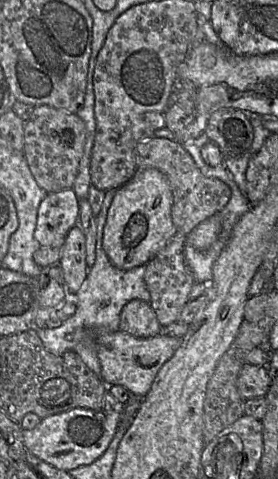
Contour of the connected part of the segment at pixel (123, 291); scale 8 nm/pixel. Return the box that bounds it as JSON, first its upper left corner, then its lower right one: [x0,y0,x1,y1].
[37,191,150,378]

